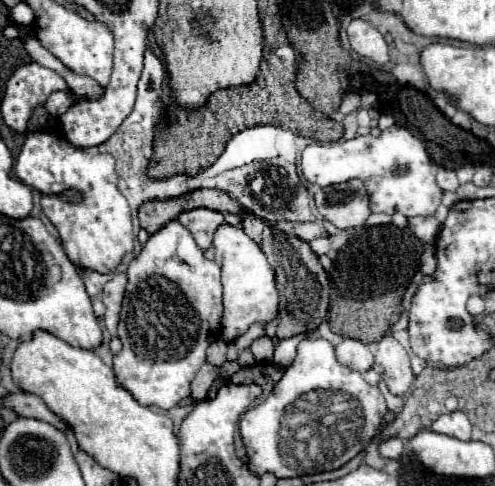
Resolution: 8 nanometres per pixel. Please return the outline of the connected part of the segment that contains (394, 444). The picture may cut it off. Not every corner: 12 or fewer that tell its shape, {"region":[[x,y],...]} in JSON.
{"region":[[390,438],[380,444],[380,456],[398,460],[404,452],[404,442]]}

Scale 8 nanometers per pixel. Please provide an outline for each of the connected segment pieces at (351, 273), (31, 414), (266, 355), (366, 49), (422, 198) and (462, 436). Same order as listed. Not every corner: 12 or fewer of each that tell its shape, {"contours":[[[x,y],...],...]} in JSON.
{"contours":[[[352,236],[330,274],[330,330],[378,342],[402,314],[422,242]],[[26,392],[6,394],[2,406],[18,416],[44,420],[60,430],[68,426]],[[260,336],[250,344],[250,352],[258,362],[270,362],[274,342]],[[370,22],[348,26],[352,50],[376,64],[390,62],[388,42]],[[406,128],[316,142],[308,182],[360,178],[372,212],[432,216],[442,190]],[[462,412],[442,414],[432,424],[438,434],[470,440],[472,424]]]}

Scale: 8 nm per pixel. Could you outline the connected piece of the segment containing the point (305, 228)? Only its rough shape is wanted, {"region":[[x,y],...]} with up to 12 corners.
{"region":[[278,222],[286,234],[310,242],[320,236],[330,236],[330,232],[318,222]]}

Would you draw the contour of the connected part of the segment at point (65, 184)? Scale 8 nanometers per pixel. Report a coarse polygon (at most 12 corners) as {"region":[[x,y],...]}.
{"region":[[26,138],[14,170],[42,194],[76,266],[134,250],[114,158]]}

